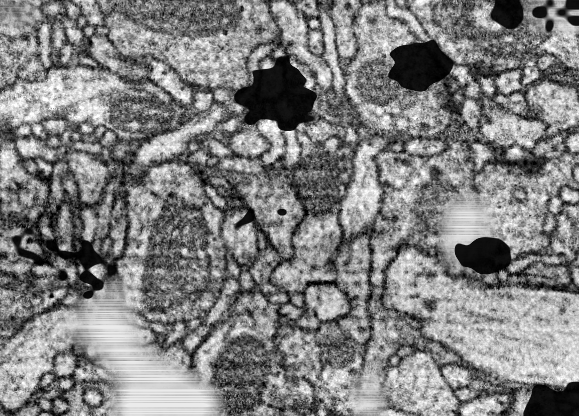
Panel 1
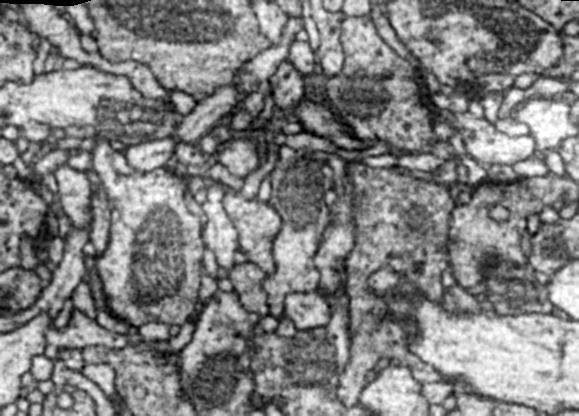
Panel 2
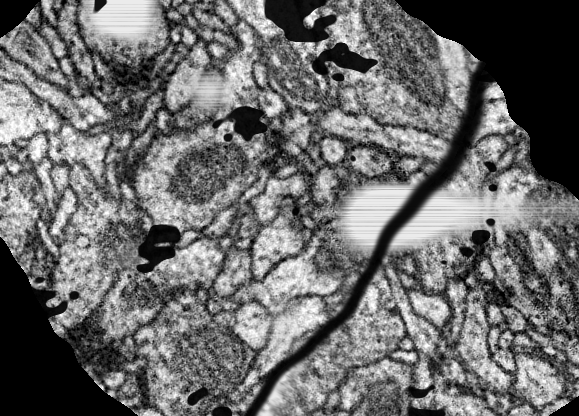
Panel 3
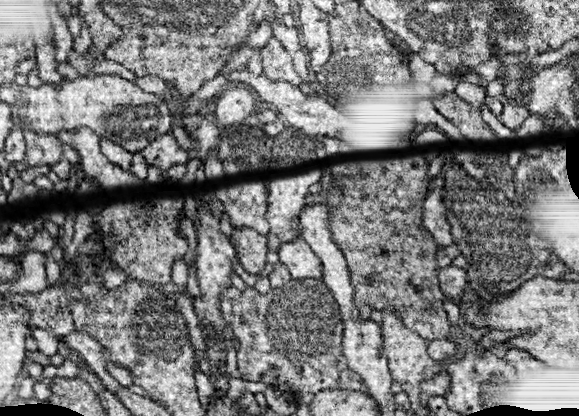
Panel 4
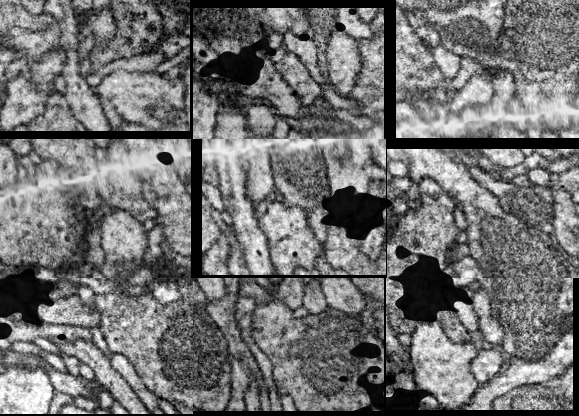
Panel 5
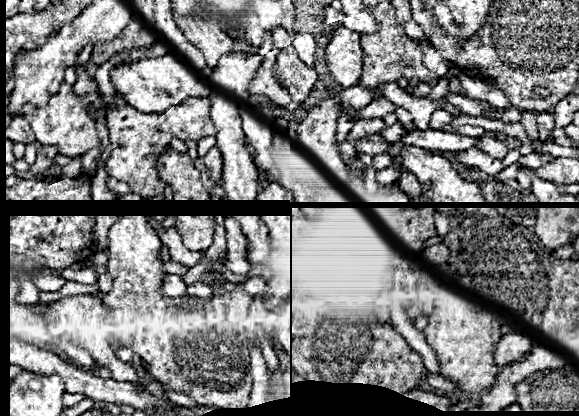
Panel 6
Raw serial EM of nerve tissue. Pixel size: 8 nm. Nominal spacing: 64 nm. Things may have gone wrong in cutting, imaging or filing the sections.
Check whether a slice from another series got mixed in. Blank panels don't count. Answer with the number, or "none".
none

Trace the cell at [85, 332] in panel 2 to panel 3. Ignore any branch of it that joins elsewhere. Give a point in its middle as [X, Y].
[71, 147]

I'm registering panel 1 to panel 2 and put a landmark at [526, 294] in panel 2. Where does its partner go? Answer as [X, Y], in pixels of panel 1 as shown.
[548, 274]

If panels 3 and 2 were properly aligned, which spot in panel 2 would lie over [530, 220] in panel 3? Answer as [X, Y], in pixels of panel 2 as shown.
[431, 22]

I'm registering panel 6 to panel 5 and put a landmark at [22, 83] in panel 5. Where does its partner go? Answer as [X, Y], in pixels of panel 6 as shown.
[26, 71]

